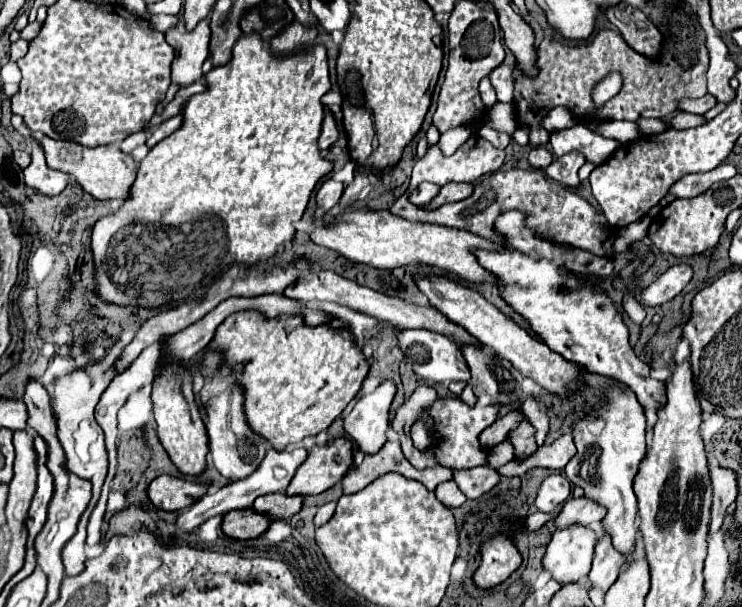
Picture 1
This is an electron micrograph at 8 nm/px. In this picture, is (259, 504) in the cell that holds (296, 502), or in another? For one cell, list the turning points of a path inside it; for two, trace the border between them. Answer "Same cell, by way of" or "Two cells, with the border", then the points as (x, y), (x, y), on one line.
Same cell, by way of (278, 510)

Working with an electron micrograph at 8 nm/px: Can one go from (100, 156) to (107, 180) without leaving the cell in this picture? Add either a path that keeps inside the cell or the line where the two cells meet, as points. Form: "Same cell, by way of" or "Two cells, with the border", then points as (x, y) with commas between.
Same cell, by way of (108, 168)

